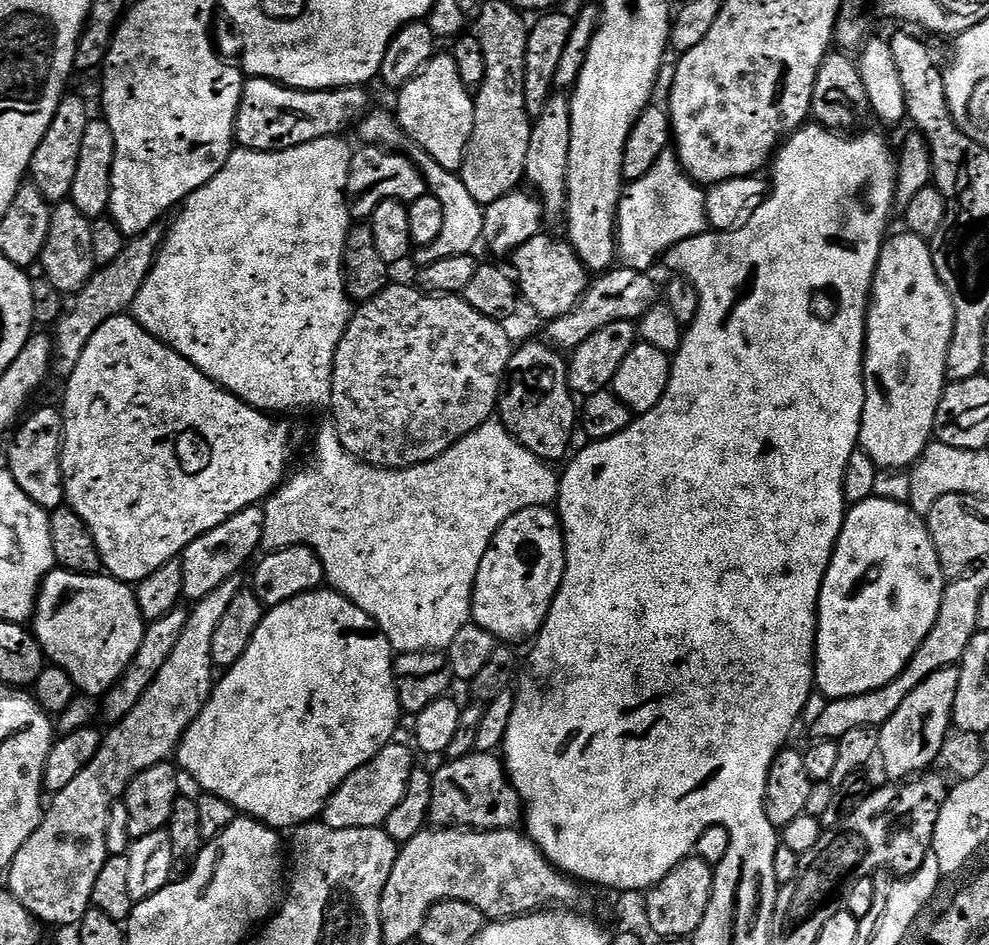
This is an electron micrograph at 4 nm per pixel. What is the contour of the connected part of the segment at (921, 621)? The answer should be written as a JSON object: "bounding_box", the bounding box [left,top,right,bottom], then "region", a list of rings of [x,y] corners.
{"bounding_box":[814,498,946,700],"region":[[[873,498],[861,504],[851,505],[847,509],[840,537],[836,540],[836,549],[832,555],[828,573],[822,582],[820,607],[816,622],[816,662],[814,665],[816,679],[814,684],[821,694],[828,697],[829,700],[841,700],[847,696],[877,692],[882,686],[894,682],[894,678],[898,678],[898,674],[904,672],[904,667],[910,662],[910,658],[916,653],[918,646],[922,646],[926,634],[930,634],[930,630],[938,618],[938,610],[942,606],[942,594],[944,593],[946,577],[942,566],[938,562],[938,554],[934,550],[934,542],[928,533],[927,523],[920,515],[913,512],[907,503],[901,502],[899,504],[896,500],[880,499]]]}

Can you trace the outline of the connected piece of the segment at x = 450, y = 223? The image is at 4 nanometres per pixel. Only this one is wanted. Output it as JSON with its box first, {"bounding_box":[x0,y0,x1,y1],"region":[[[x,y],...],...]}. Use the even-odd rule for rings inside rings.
{"bounding_box":[406,146,484,265],"region":[[[412,146],[407,149],[406,155],[424,175],[431,196],[438,198],[438,202],[442,202],[442,230],[432,244],[423,245],[415,253],[414,260],[417,260],[417,265],[433,264],[442,258],[469,255],[473,251],[472,247],[478,242],[481,243],[484,234],[484,208],[478,202],[474,202],[470,190],[466,190],[466,182],[462,182],[459,174],[446,170],[446,166],[434,162],[430,154]]]}

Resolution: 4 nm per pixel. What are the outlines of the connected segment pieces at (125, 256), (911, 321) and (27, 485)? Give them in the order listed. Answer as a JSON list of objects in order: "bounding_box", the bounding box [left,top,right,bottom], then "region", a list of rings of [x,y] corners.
[{"bounding_box":[54,227,166,378],"region":[[[163,227],[147,228],[141,236],[131,237],[125,243],[122,254],[114,258],[114,262],[97,267],[96,273],[86,282],[82,291],[75,293],[73,302],[60,317],[59,322],[54,326],[54,372],[61,378],[72,375],[74,366],[78,366],[78,358],[82,358],[82,350],[86,350],[86,342],[102,326],[102,322],[110,322],[110,318],[123,316],[131,309],[138,290],[142,288],[142,282],[152,269],[152,261],[160,245],[163,244],[166,232]]]},{"bounding_box":[859,230,954,470],"region":[[[907,230],[901,233],[901,236],[889,235],[880,251],[864,343],[866,402],[862,410],[859,447],[874,458],[881,470],[911,469],[933,439],[936,411],[946,387],[946,354],[954,330],[954,306],[946,286],[938,278],[929,241]]]},{"bounding_box":[6,407,65,510],"region":[[[59,407],[31,412],[23,417],[22,423],[15,429],[16,437],[8,448],[6,467],[14,482],[22,486],[26,498],[46,510],[65,507],[64,475],[60,465],[60,450],[64,447],[64,413]]]}]

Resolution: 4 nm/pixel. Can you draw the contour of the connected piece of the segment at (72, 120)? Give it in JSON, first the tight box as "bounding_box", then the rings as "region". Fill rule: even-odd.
{"bounding_box":[28,94,90,206],"region":[[[71,94],[65,95],[61,99],[58,110],[54,114],[54,118],[42,138],[42,142],[38,142],[38,150],[34,150],[34,158],[28,167],[30,182],[34,186],[38,186],[38,190],[42,190],[42,198],[46,198],[49,204],[53,206],[65,203],[72,195],[74,174],[78,171],[78,154],[82,154],[82,137],[86,134],[86,126],[89,119],[90,113],[88,113],[87,106],[84,105],[83,98],[71,96]]]}

